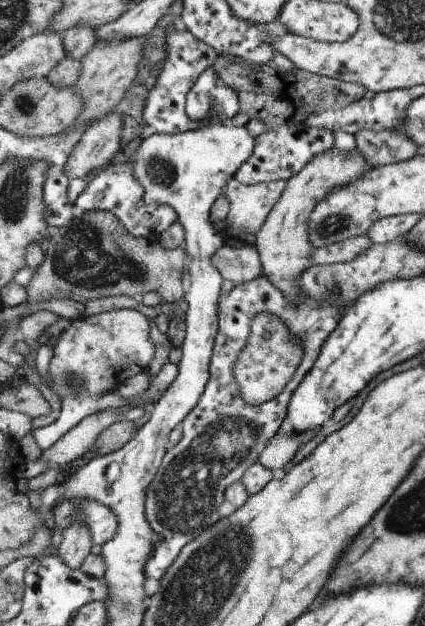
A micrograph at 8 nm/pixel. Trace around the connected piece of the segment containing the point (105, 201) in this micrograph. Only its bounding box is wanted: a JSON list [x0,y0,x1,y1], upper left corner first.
[74,160,178,240]

